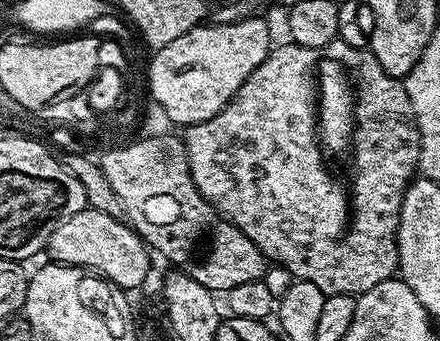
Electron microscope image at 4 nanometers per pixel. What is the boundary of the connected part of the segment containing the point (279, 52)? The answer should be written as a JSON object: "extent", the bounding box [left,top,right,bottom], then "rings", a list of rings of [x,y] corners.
{"extent":[182,40,420,296],"rings":[[[339,40],[326,44],[322,48],[306,48],[305,46],[295,44],[287,45],[277,45],[275,49],[269,52],[266,60],[262,60],[262,64],[258,64],[258,68],[254,68],[254,72],[250,72],[250,76],[242,84],[242,88],[238,88],[236,95],[224,105],[216,116],[210,116],[210,120],[202,120],[202,124],[194,124],[183,131],[182,141],[186,150],[186,156],[188,157],[190,176],[198,188],[198,192],[216,209],[217,214],[221,218],[225,218],[227,222],[232,223],[233,226],[237,226],[243,234],[250,236],[250,240],[264,253],[264,257],[269,263],[277,266],[285,266],[292,273],[293,279],[309,282],[318,288],[322,288],[322,292],[326,296],[329,294],[351,294],[353,296],[359,296],[365,294],[370,288],[374,288],[374,284],[382,284],[387,278],[393,277],[397,273],[400,265],[398,244],[396,243],[398,220],[402,212],[404,194],[408,190],[408,185],[417,177],[420,164],[420,129],[416,123],[416,113],[410,104],[410,96],[406,96],[406,88],[404,87],[403,81],[399,78],[391,78],[382,68],[382,64],[378,64],[378,60],[372,55],[371,49],[365,48],[359,50]]]}

